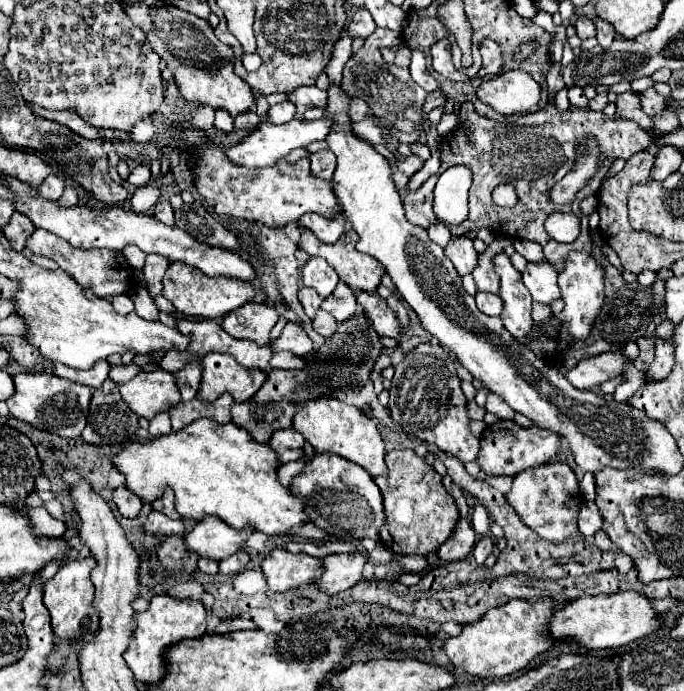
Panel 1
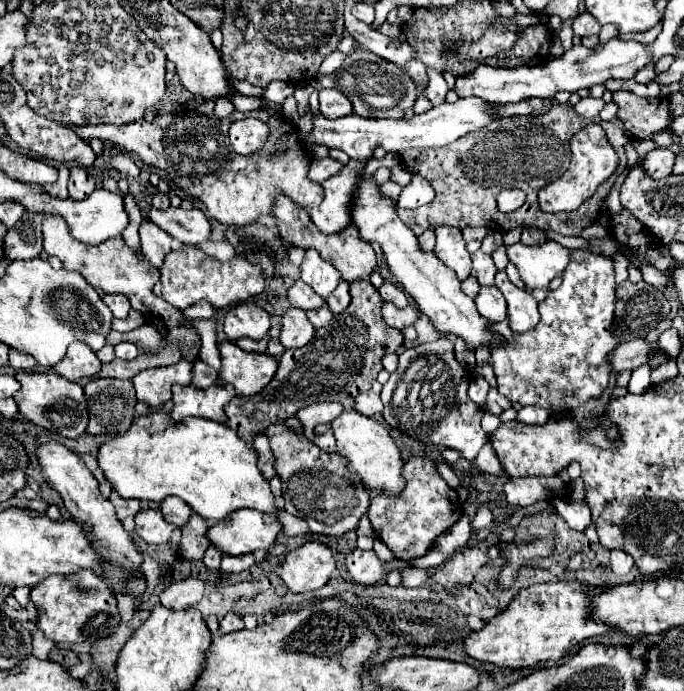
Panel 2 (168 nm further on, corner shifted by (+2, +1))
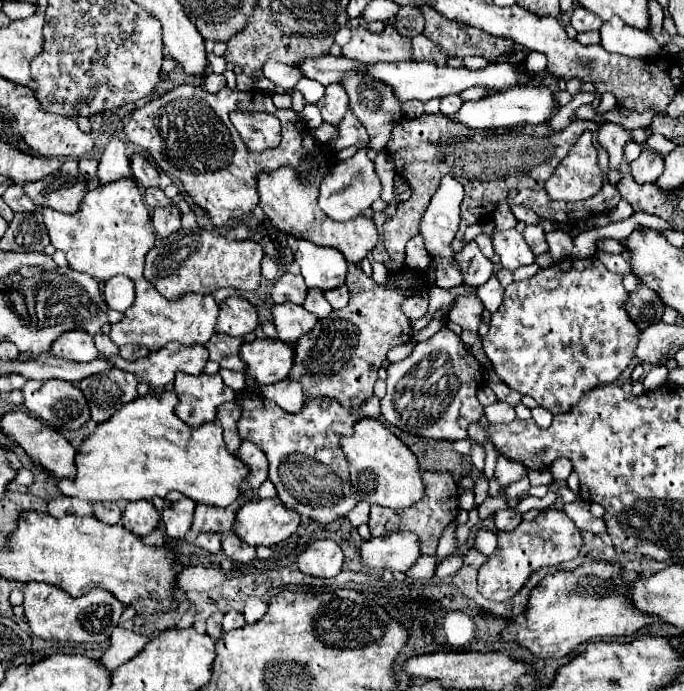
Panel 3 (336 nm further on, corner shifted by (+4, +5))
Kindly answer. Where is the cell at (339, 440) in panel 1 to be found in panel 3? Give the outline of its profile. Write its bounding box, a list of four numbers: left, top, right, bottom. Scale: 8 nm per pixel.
[341,418,423,510]

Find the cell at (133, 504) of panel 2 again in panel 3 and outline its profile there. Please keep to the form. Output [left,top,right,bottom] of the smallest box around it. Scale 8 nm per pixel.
[93,502,121,524]

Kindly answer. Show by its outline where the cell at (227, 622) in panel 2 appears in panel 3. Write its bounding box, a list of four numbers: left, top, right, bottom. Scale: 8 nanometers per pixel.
[223,610,245,632]

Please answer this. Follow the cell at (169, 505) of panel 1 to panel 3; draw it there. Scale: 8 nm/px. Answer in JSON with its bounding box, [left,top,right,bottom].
[161,492,195,538]

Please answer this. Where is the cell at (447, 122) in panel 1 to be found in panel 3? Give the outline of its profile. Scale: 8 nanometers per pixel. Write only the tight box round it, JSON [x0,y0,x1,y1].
[447,86,555,130]

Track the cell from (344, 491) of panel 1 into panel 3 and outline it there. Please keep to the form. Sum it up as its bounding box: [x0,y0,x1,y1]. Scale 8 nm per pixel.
[239,396,361,524]

